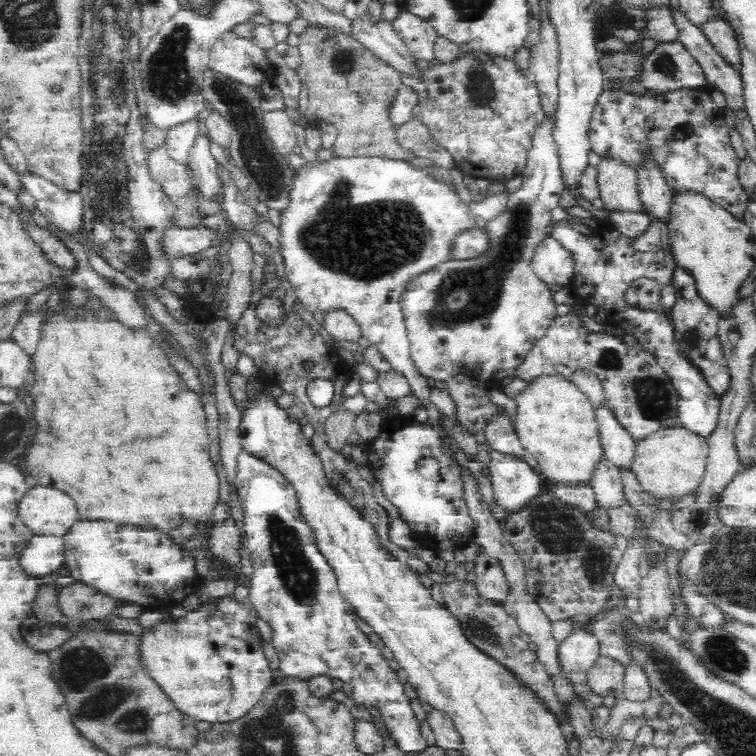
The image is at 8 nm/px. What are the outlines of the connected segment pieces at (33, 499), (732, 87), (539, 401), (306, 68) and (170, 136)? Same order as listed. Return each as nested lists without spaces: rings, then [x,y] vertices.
[[[36,483],[20,498],[19,518],[34,535],[62,538],[79,520],[79,513],[69,494]]]
[[[670,8],[672,20],[679,33],[678,41],[692,54],[708,77],[708,86],[713,86],[727,97],[727,109],[742,107],[743,81],[738,70],[734,69],[726,57],[714,48],[701,30],[678,8]]]
[[[538,374],[517,396],[514,426],[521,447],[537,460],[538,469],[555,482],[588,483],[590,470],[603,455],[595,408],[570,379],[560,374]]]
[[[309,23],[306,30],[298,35],[299,66],[295,69],[302,84],[308,88],[307,116],[313,123],[333,122],[337,128],[337,137],[330,146],[333,158],[378,157],[381,159],[408,161],[412,156],[400,149],[394,141],[395,129],[388,121],[388,108],[399,92],[401,79],[399,73],[382,59],[372,55],[350,34],[338,29],[322,27]]]
[[[197,119],[188,122],[178,122],[174,126],[167,128],[165,134],[165,144],[168,154],[177,162],[184,163],[188,160],[188,150],[196,138],[199,128]]]

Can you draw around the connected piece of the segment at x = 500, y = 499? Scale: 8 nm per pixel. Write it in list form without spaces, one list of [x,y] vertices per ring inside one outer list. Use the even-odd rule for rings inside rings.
[[[490,449],[490,456],[488,467],[496,505],[509,513],[519,512],[531,498],[541,493],[542,481],[538,477],[538,473],[524,461],[523,455],[508,454]]]

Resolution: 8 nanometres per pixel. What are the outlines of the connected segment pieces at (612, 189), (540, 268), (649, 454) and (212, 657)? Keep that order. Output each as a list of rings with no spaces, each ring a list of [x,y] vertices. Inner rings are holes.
[[[600,156],[600,162],[595,168],[599,198],[603,201],[604,209],[640,212],[642,204],[637,189],[636,170],[631,164],[618,160],[615,156]]]
[[[551,239],[544,240],[537,246],[531,267],[536,276],[549,285],[556,283],[567,286],[574,274],[570,255],[558,241]]]
[[[680,426],[658,428],[648,436],[633,442],[634,454],[628,462],[628,467],[637,476],[644,492],[654,496],[679,498],[699,487],[709,452],[706,437]]]
[[[233,594],[223,598],[212,597],[184,617],[166,617],[156,626],[143,628],[142,634],[136,636],[141,666],[184,715],[211,723],[238,720],[252,710],[264,691],[274,683],[272,670],[262,649],[264,641],[256,627],[258,617],[257,610],[249,600],[240,603]]]

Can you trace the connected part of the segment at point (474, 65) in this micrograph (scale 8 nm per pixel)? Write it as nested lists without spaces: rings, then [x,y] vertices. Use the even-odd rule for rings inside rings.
[[[480,51],[461,52],[455,60],[449,62],[436,61],[436,58],[429,62],[432,64],[421,72],[421,79],[426,85],[426,96],[417,101],[409,121],[427,126],[434,145],[445,148],[452,155],[454,167],[472,179],[506,184],[521,176],[534,131],[546,116],[539,90],[528,73],[522,72],[514,59]]]

